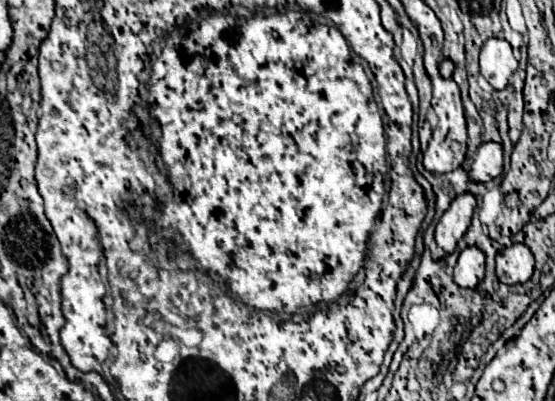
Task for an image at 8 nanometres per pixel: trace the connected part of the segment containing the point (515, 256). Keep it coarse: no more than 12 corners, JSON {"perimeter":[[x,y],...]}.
{"perimeter":[[524,243],[496,255],[496,275],[506,285],[526,283],[534,255]]}

